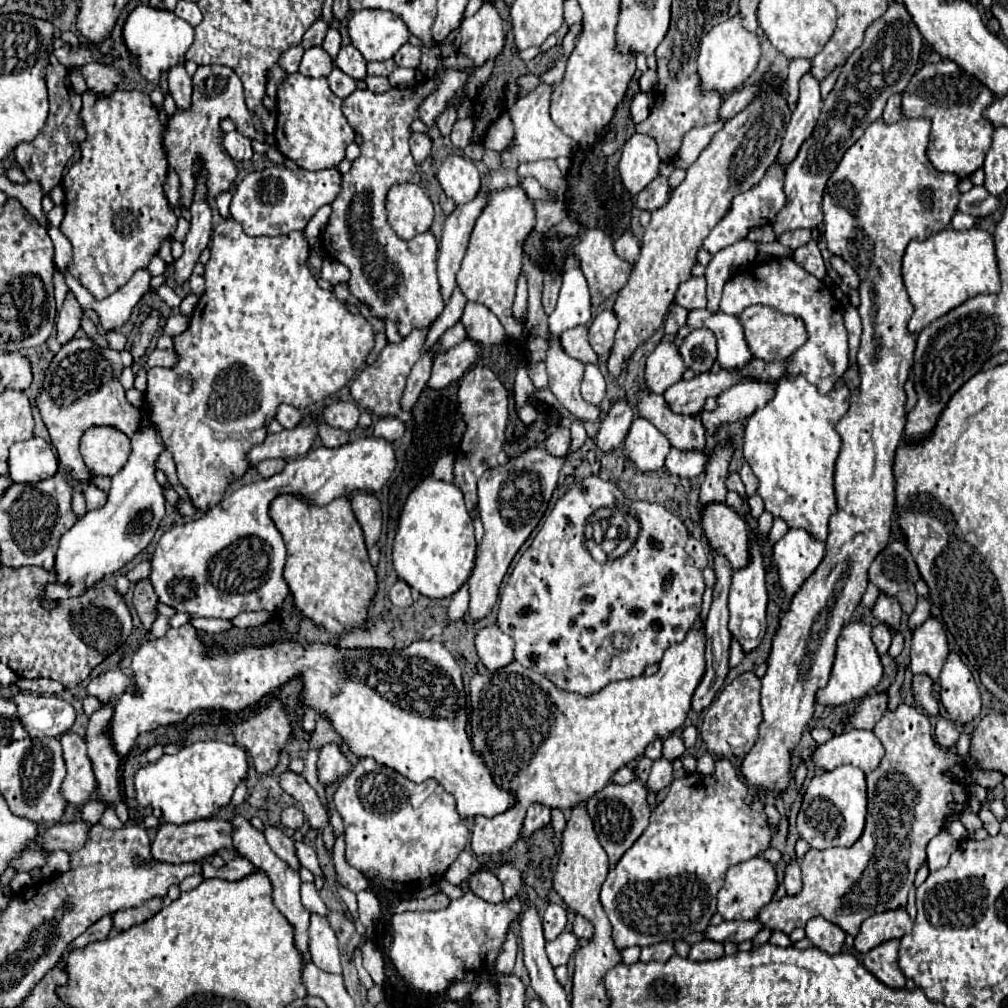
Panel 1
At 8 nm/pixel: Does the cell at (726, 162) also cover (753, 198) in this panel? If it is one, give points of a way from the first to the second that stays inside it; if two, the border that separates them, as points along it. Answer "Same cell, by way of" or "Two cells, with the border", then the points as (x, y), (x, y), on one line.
Two cells, with the border (720, 220), (730, 209), (732, 199), (736, 195), (748, 191), (748, 189), (757, 185), (766, 174), (771, 161), (774, 160)

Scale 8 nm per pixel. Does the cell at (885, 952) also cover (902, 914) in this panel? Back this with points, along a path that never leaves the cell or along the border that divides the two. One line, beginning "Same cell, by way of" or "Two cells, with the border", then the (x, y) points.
Two cells, with the border (861, 956), (870, 951), (870, 949), (874, 949), (874, 947), (880, 945), (880, 943), (885, 943), (886, 941), (890, 941), (890, 939), (900, 940)

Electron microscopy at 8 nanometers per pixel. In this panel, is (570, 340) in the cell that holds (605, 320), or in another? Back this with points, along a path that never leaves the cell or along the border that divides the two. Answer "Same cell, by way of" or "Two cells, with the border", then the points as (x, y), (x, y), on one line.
Two cells, with the border (588, 326), (588, 337), (590, 345), (592, 346), (592, 349), (594, 349), (594, 351), (599, 355), (599, 358), (601, 360)

